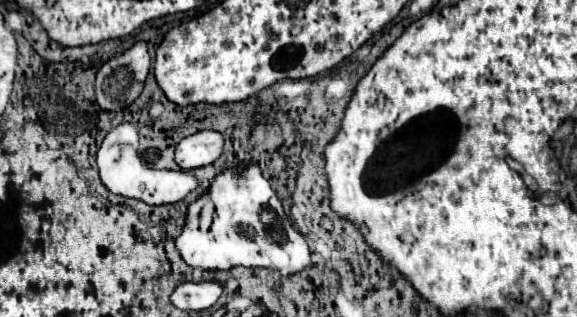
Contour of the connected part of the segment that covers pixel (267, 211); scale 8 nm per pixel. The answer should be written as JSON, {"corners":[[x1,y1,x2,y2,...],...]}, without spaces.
{"corners":[[255,161,247,163,245,167,229,167,213,177,209,189,187,205,185,225,179,237,175,239,175,247,187,265,205,271,219,271,219,269,231,269,235,265,245,265,245,267,271,267,277,269,281,275,289,275,311,265,305,237,289,221,279,195,275,193,269,179,263,175,259,163]]}

